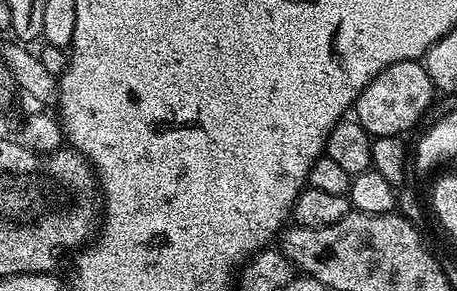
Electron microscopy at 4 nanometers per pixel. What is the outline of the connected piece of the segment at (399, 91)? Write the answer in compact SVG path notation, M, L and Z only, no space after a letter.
M403 60L394 62L378 74L362 90L362 94L354 105L354 119L361 124L368 135L377 136L404 136L424 116L424 111L432 104L434 89L430 74L420 60Z

